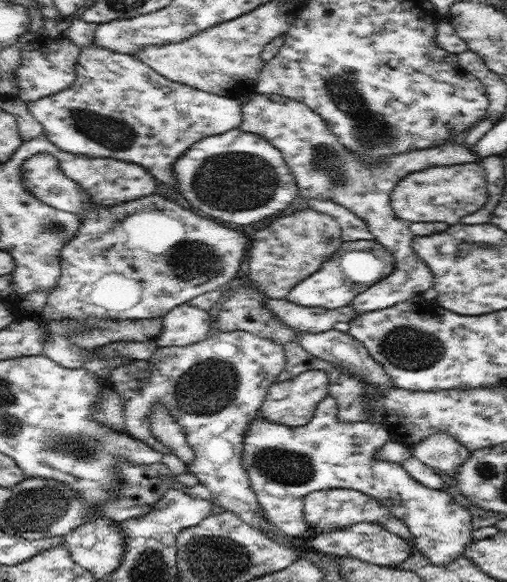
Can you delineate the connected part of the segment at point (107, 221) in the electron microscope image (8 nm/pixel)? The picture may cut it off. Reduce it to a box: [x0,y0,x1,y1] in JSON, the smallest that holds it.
[22,153,251,322]

